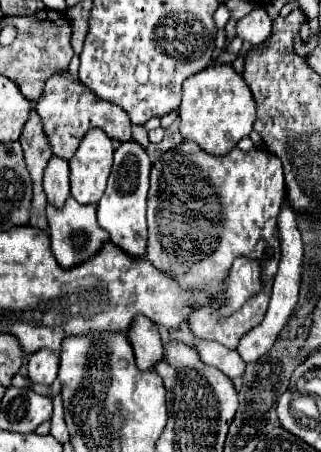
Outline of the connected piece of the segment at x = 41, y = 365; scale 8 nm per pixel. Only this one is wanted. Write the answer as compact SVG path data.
M43 349L27 359L29 359L29 369L27 369L29 375L27 377L31 379L31 383L51 385L57 379L57 369L59 369L59 355L57 353Z

